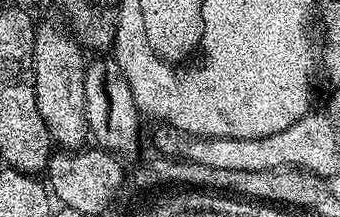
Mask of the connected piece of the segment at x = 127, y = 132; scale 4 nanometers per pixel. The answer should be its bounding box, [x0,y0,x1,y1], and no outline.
[85,55,141,155]

